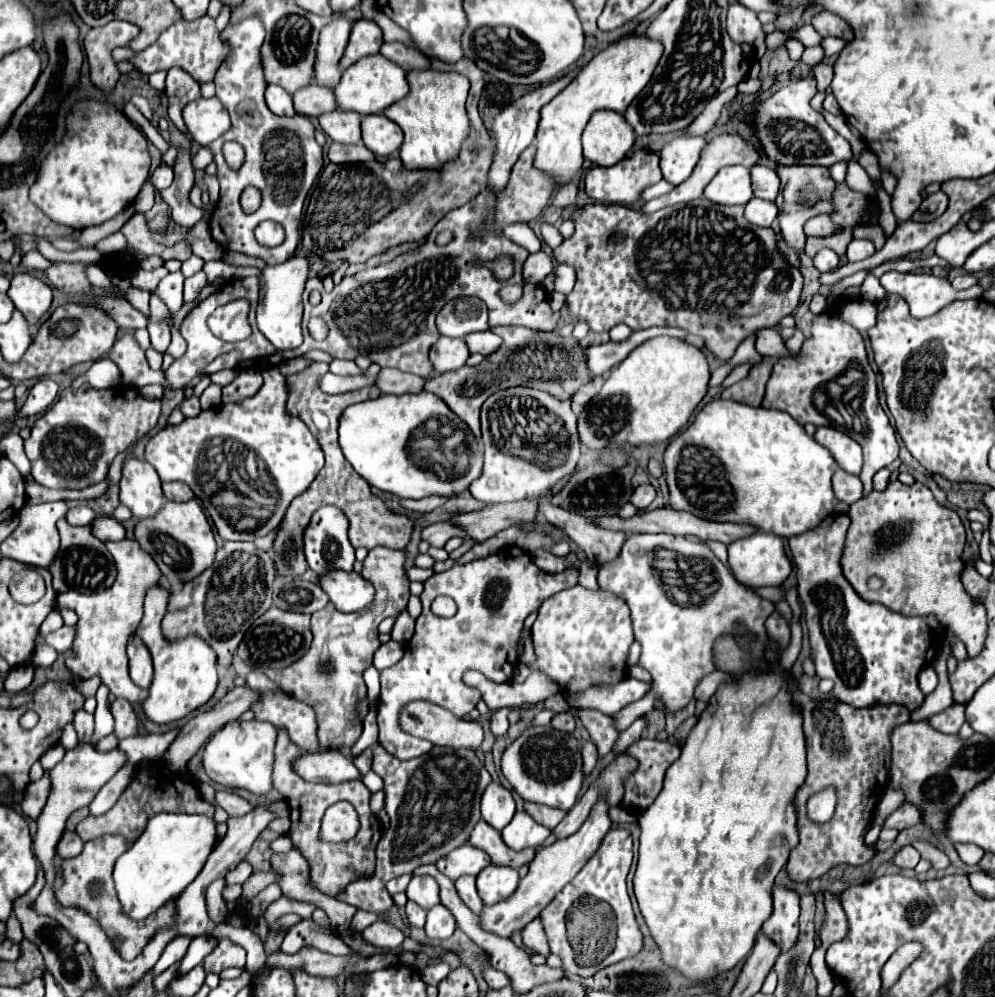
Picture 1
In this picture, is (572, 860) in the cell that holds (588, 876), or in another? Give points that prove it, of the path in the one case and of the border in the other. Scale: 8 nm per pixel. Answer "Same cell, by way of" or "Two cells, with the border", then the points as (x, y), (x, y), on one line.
Two cells, with the border (544, 909), (554, 900), (556, 894), (559, 894), (559, 891), (578, 875), (578, 872), (588, 863), (594, 852), (601, 846), (608, 830), (611, 829)

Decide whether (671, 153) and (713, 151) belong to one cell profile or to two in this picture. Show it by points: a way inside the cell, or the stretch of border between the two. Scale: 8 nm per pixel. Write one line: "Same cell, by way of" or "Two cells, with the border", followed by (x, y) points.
Two cells, with the border (675, 187), (690, 177), (707, 142)

